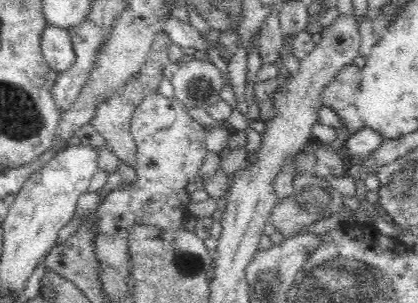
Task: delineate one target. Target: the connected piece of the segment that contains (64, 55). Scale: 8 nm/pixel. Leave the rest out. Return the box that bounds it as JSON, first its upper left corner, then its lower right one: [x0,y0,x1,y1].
[40,23,76,75]

